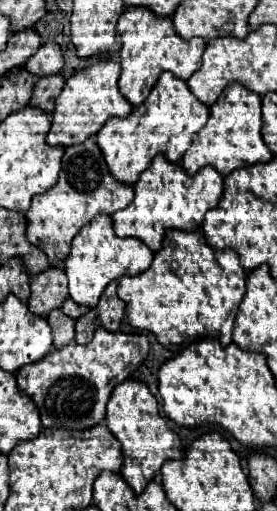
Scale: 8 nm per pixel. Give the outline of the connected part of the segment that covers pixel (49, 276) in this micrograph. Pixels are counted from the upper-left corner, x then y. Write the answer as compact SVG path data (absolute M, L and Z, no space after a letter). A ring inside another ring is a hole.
M59 267L31 275L29 309L41 317L47 317L51 309L57 309L67 299L67 277Z

